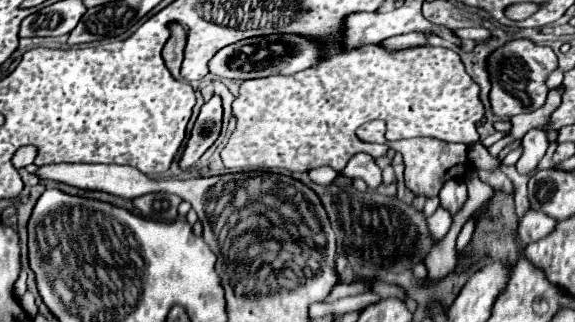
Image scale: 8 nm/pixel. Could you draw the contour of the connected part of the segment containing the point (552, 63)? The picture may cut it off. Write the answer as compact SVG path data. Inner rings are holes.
M512 39L498 47L486 59L486 71L490 75L490 105L498 119L512 119L520 113L536 111L546 101L546 77L558 67L558 57L552 47L536 45L530 39Z

